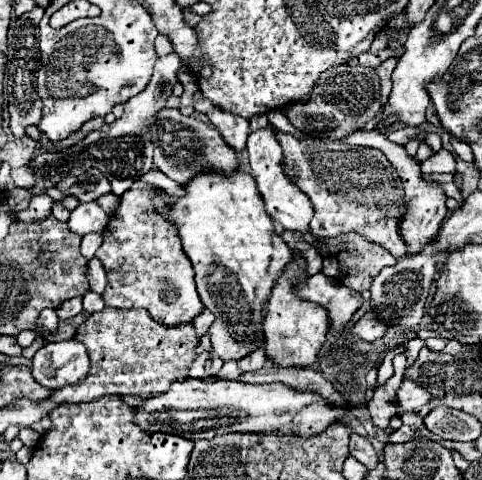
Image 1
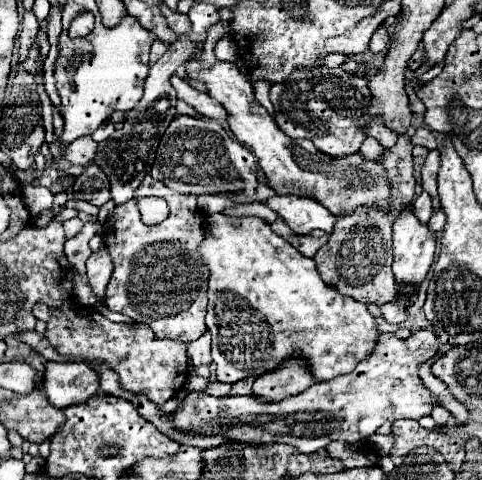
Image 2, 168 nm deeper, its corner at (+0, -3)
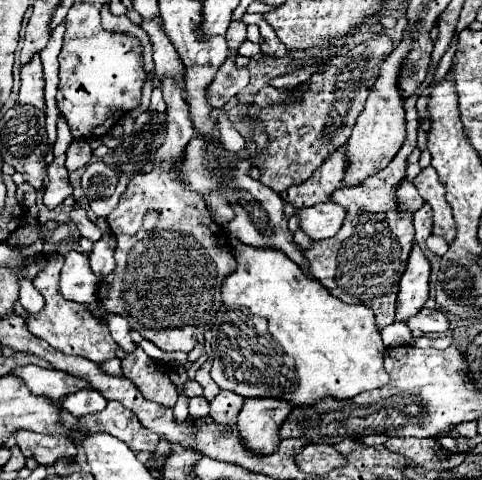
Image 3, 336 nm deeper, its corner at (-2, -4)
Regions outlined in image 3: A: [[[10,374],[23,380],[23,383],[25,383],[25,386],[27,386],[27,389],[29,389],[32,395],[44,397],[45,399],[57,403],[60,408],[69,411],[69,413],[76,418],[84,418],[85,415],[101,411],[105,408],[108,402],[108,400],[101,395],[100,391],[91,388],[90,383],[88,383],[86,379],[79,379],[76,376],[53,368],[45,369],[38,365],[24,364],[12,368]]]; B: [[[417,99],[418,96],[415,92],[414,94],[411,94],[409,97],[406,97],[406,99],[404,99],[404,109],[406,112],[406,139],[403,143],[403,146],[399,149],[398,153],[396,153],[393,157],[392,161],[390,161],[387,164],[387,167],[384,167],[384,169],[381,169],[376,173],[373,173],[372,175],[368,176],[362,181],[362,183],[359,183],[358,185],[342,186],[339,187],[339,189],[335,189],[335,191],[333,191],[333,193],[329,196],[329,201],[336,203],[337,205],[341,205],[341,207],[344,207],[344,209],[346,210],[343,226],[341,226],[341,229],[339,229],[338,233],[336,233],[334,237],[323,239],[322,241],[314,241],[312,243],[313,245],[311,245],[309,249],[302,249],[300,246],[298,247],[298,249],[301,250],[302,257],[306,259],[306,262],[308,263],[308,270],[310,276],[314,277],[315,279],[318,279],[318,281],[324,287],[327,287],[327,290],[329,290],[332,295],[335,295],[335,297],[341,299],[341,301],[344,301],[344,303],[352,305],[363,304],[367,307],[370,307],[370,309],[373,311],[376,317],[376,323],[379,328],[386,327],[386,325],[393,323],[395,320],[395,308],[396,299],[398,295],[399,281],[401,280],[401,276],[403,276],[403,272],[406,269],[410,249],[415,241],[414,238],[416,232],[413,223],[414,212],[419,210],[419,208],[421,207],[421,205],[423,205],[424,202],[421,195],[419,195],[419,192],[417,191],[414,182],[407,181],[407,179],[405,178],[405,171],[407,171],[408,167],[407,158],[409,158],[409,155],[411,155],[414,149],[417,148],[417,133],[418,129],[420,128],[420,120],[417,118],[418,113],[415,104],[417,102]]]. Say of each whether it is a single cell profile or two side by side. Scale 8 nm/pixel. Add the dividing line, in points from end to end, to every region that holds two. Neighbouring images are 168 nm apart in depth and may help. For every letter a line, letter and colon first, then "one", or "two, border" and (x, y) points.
A: two, border (89, 386), (66, 394), (57, 403)
B: two, border (405, 179), (396, 188), (397, 201), (403, 209), (414, 211)

